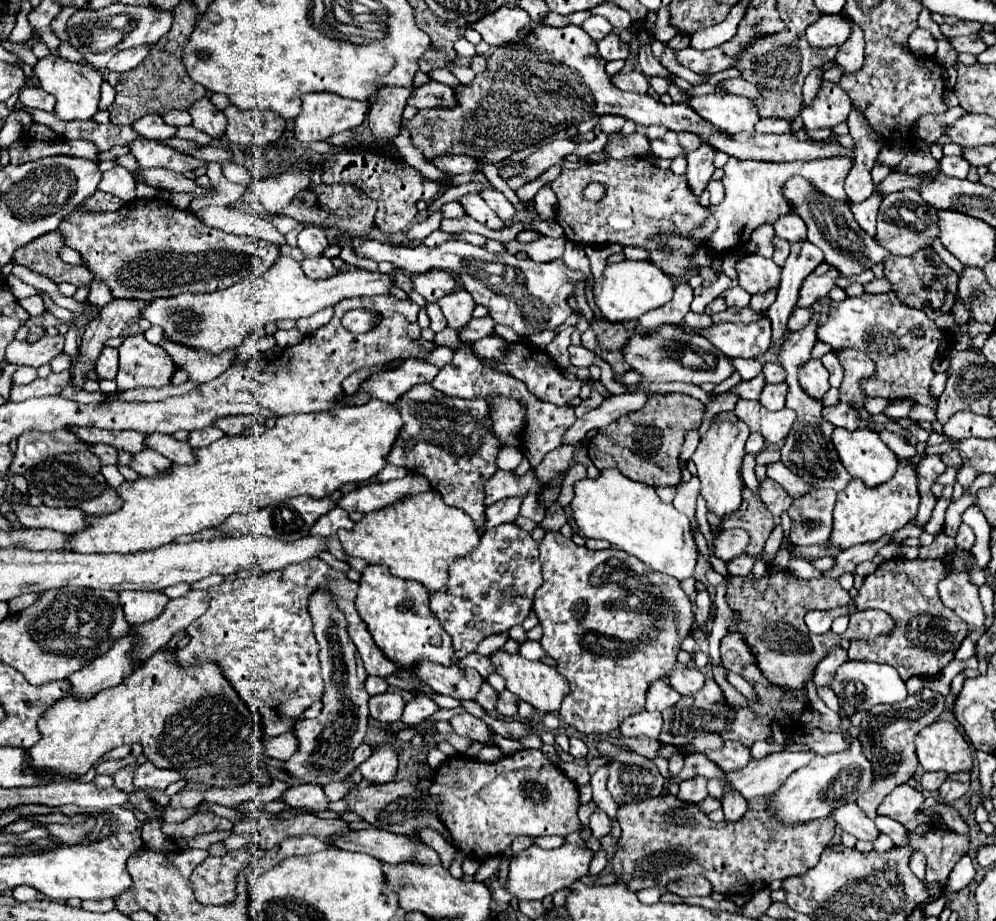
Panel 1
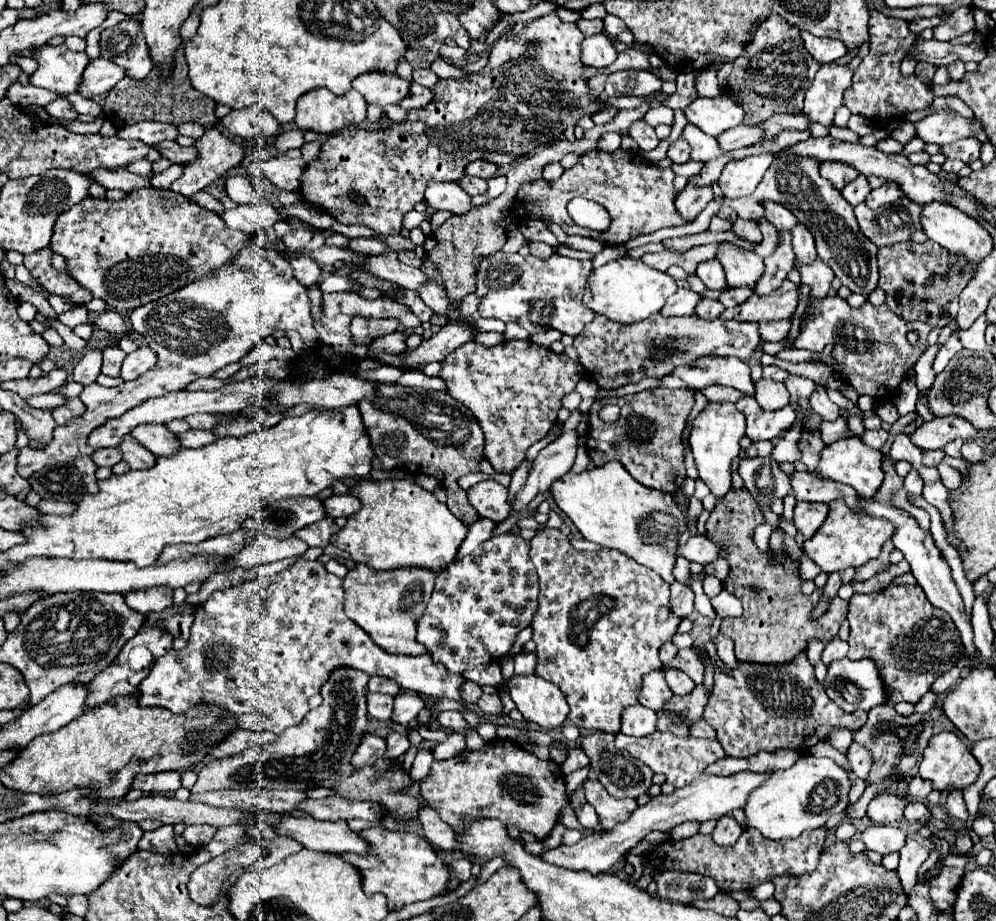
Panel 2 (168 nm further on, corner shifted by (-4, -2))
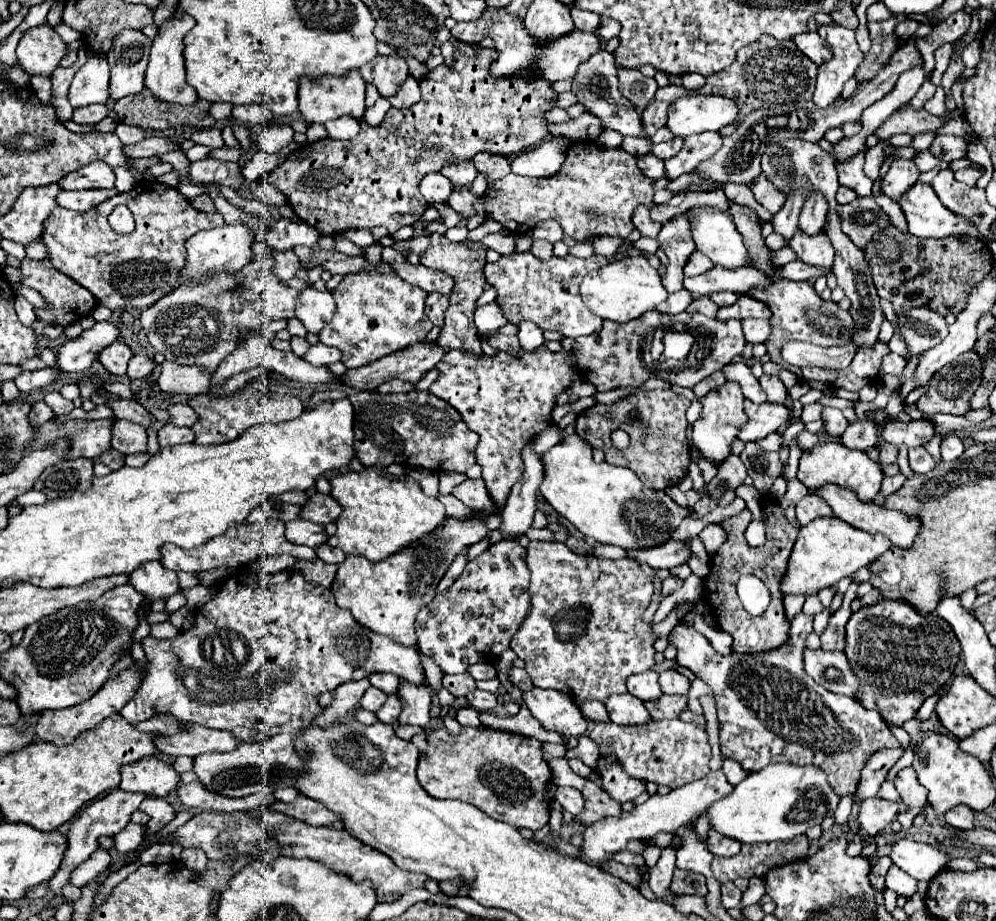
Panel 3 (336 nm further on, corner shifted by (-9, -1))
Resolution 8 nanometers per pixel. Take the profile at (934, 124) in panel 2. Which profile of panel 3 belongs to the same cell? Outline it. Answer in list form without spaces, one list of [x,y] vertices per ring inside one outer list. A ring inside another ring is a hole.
[[[909,103],[899,107],[895,113],[891,113],[877,129],[875,129],[875,137],[885,141],[895,133],[907,133],[907,135],[915,135],[915,133],[925,133],[925,131],[933,131],[937,133],[937,129],[943,127],[943,121],[937,119],[935,115],[927,113],[925,109],[913,109]]]

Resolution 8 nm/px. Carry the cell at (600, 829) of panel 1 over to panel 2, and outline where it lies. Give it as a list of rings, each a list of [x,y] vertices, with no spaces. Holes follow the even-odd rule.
[[[586,802],[586,804],[576,812],[576,816],[578,816],[578,822],[580,822],[584,828],[590,828],[590,830],[600,828],[600,820],[598,820],[598,814],[594,812],[594,806],[592,806],[592,804]]]

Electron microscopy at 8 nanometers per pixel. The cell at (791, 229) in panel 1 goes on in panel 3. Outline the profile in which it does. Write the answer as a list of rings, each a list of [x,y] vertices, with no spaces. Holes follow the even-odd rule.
[[[763,173],[757,175],[757,177],[751,181],[749,189],[753,191],[757,203],[761,203],[761,205],[763,205],[765,209],[769,209],[771,213],[777,213],[777,211],[783,207],[783,203],[785,203],[783,191],[779,193],[779,191],[775,189],[775,185],[765,179]]]

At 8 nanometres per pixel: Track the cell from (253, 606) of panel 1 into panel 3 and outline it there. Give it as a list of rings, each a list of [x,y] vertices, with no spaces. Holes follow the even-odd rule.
[[[281,519],[231,525],[223,535],[209,539],[195,549],[179,549],[167,543],[161,547],[161,565],[165,565],[165,569],[199,573],[207,569],[226,567],[233,572],[225,583],[219,585],[213,599],[197,609],[191,629],[187,629],[185,633],[181,631],[175,639],[145,637],[141,641],[149,665],[141,687],[137,689],[133,699],[121,709],[121,715],[129,723],[141,723],[145,719],[151,719],[153,715],[171,713],[181,721],[231,731],[235,739],[245,739],[245,743],[257,743],[265,737],[273,737],[279,733],[307,729],[313,719],[323,713],[323,707],[319,705],[319,695],[325,691],[333,691],[347,681],[357,681],[379,671],[395,673],[397,677],[411,683],[421,683],[425,679],[415,647],[399,645],[393,639],[367,631],[363,625],[355,623],[353,615],[347,609],[337,607],[331,589],[307,583],[297,571],[281,571],[275,575],[256,575],[249,572],[245,565],[259,559],[257,539],[265,539],[265,535],[273,535],[273,531],[285,531]],[[237,643],[243,643],[243,655],[239,655],[237,647],[241,645]],[[285,715],[289,717],[289,725],[285,725]]]

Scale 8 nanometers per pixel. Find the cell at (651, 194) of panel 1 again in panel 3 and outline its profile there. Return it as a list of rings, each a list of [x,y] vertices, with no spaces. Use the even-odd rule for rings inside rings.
[[[589,139],[569,145],[565,161],[553,177],[531,179],[509,173],[503,179],[489,181],[483,195],[475,195],[471,185],[453,187],[449,205],[461,215],[461,219],[469,219],[477,213],[475,201],[479,197],[485,197],[487,219],[501,223],[511,233],[525,233],[541,221],[555,219],[563,227],[565,237],[571,239],[593,239],[599,235],[627,239],[635,229],[631,221],[635,207],[655,207],[653,181],[639,171],[637,159],[623,149],[607,149]]]

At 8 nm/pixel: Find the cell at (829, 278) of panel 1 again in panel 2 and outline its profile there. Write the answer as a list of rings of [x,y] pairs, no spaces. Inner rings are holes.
[[[784,280],[784,284],[774,290],[770,296],[756,296],[752,294],[746,304],[740,304],[736,308],[728,308],[722,312],[722,320],[738,320],[738,322],[764,322],[764,320],[782,320],[782,318],[792,318],[798,300],[802,292],[800,286]]]

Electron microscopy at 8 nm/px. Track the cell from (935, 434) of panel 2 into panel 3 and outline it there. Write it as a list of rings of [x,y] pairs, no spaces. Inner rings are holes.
[[[887,421],[881,429],[881,439],[895,443],[895,445],[907,445],[907,447],[921,447],[933,437],[933,425],[929,421]]]

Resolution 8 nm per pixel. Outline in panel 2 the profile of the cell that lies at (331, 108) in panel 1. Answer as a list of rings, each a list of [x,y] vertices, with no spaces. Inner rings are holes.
[[[316,88],[298,98],[296,126],[318,134],[334,134],[346,126],[366,120],[366,100],[350,90],[346,96],[336,96],[326,88]]]

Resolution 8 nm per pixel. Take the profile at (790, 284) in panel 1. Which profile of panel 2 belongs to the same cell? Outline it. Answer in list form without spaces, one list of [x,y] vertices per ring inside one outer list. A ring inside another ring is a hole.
[[[802,224],[792,230],[792,248],[798,264],[812,264],[818,258],[814,238],[810,236],[810,232],[806,232],[806,228],[802,228]]]

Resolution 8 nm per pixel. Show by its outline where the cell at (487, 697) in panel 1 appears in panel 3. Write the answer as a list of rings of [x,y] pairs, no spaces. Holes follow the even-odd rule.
[[[469,673],[443,675],[443,687],[449,689],[449,693],[455,697],[465,697],[469,691],[475,689],[475,679]]]

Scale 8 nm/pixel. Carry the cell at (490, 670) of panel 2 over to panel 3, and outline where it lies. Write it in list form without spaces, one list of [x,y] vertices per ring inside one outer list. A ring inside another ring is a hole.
[[[477,663],[477,665],[471,665],[467,671],[471,673],[471,677],[473,677],[475,681],[479,681],[479,679],[495,679],[495,677],[497,677],[495,667],[489,665],[489,663]]]

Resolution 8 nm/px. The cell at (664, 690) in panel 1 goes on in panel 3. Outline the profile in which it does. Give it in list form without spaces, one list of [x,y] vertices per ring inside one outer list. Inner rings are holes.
[[[655,671],[629,675],[627,677],[627,691],[641,701],[659,699],[659,695],[663,695],[663,693],[659,691],[659,681],[657,679],[659,679],[659,673],[655,673]]]

